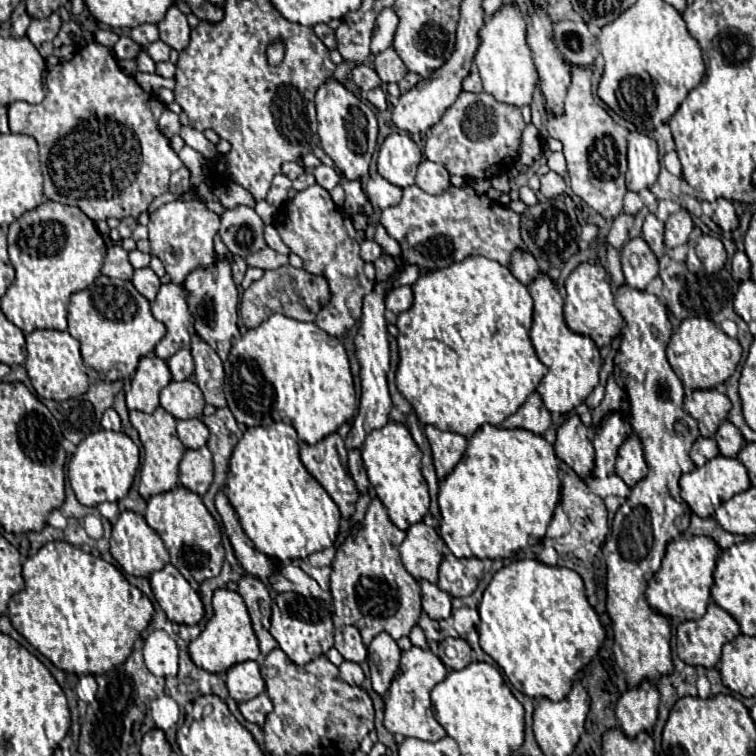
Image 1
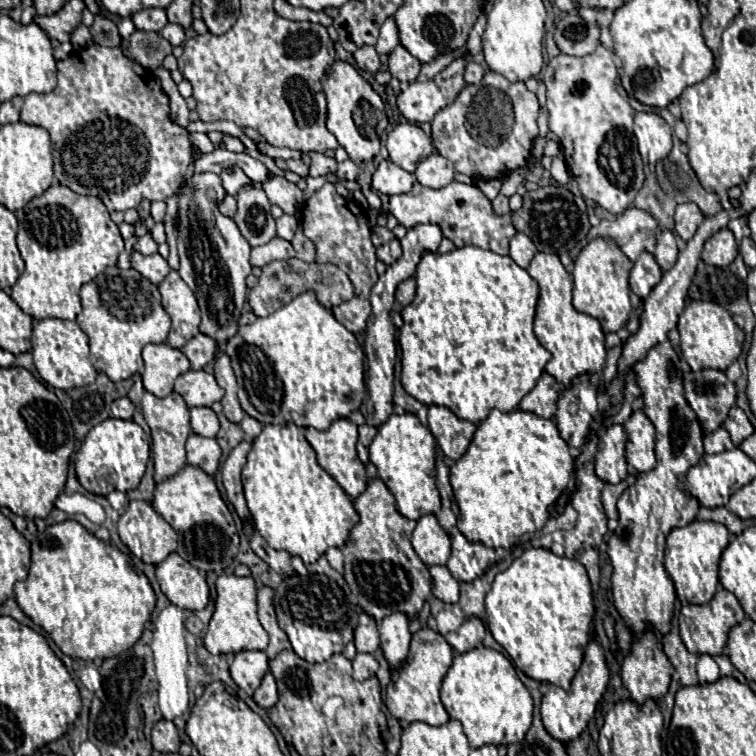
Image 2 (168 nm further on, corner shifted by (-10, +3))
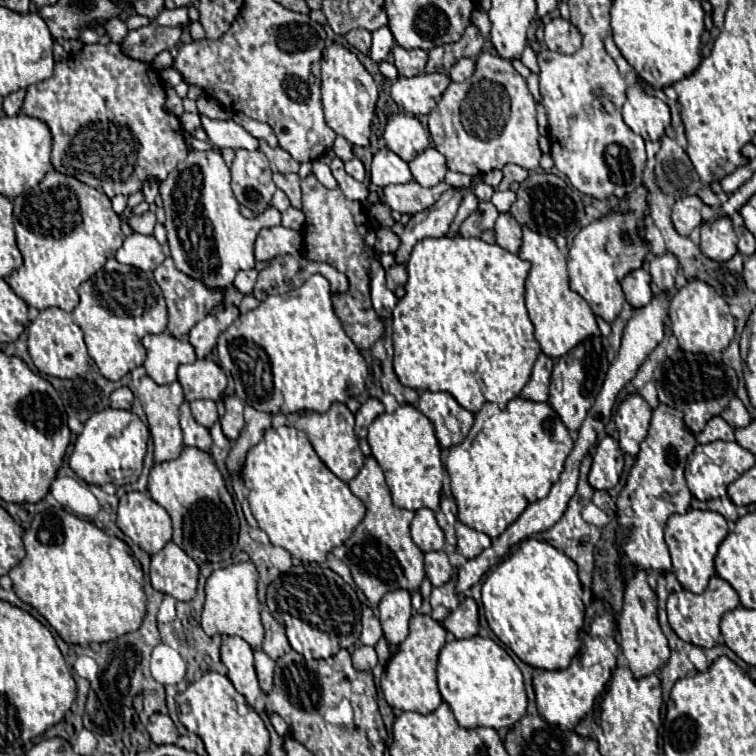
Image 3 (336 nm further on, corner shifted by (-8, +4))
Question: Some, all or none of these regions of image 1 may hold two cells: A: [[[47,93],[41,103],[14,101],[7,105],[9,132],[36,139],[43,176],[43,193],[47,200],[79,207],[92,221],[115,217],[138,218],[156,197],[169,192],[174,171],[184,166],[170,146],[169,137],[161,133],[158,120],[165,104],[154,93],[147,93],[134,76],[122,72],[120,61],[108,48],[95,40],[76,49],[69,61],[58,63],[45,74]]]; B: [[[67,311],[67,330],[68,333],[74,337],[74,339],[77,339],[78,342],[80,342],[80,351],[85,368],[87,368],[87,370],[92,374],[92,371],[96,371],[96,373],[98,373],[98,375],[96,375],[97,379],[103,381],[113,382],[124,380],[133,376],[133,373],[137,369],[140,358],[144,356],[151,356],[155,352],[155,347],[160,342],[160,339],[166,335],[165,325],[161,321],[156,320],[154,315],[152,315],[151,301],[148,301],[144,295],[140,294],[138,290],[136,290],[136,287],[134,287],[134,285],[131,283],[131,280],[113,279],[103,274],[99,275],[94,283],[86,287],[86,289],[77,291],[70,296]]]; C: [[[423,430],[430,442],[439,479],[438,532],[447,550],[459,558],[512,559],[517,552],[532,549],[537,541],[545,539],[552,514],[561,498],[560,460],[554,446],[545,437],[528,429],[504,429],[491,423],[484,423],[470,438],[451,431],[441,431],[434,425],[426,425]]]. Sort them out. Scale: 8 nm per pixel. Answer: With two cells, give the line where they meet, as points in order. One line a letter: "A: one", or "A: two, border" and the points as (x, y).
A: one
B: one
C: two, border (467, 438), (465, 451), (456, 464), (439, 480)

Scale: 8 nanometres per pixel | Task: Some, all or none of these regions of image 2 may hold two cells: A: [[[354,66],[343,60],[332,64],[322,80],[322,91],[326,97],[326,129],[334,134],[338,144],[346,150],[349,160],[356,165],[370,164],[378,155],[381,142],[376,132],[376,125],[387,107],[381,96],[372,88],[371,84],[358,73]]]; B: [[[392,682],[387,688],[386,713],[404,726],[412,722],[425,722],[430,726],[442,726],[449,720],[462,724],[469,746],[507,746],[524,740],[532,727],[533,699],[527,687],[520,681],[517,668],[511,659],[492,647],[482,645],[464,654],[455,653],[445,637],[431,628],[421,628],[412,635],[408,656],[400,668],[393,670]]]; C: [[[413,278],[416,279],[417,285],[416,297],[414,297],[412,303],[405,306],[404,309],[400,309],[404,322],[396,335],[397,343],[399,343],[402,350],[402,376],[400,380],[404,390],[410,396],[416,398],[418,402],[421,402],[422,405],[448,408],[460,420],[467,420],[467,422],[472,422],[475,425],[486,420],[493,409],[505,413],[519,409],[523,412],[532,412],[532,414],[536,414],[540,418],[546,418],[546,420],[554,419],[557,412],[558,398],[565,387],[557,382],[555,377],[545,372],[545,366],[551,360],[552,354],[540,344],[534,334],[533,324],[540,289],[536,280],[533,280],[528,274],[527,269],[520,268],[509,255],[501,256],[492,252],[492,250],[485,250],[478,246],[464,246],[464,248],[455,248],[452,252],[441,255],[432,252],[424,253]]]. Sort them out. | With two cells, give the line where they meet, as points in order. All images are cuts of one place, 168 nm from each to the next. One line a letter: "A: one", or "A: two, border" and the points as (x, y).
A: one
B: two, border (454, 652), (451, 664), (443, 676), (439, 688), (440, 701), (451, 718)
C: two, border (544, 372), (519, 401), (518, 408)

